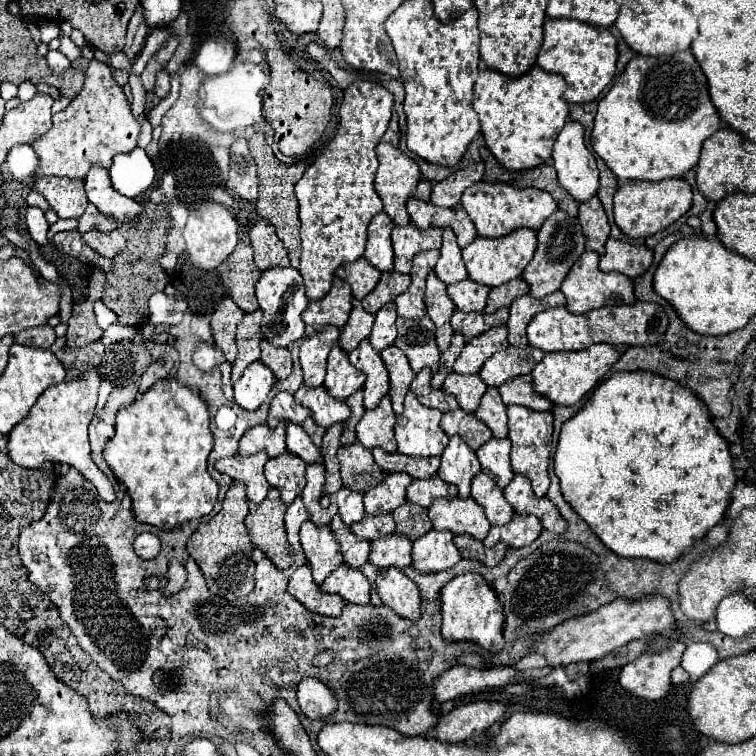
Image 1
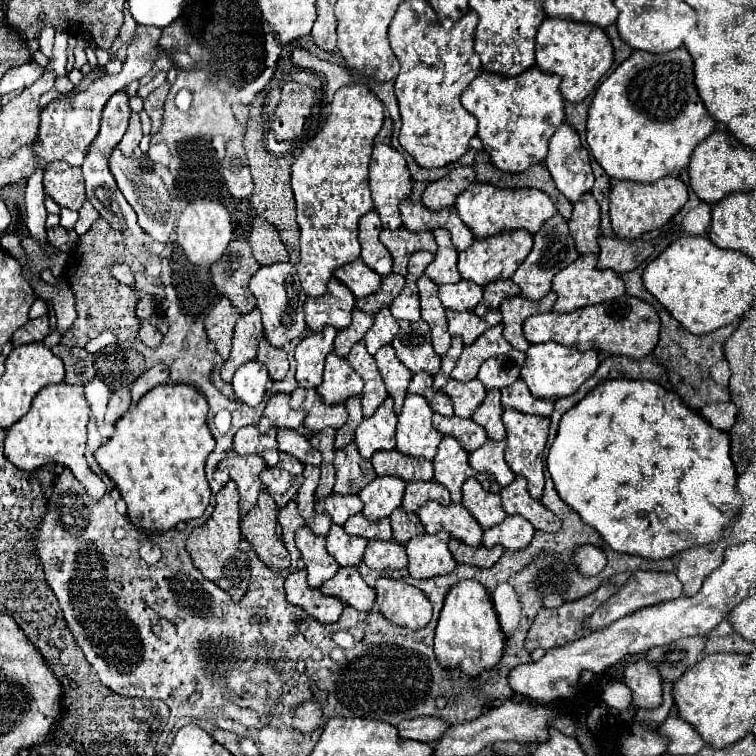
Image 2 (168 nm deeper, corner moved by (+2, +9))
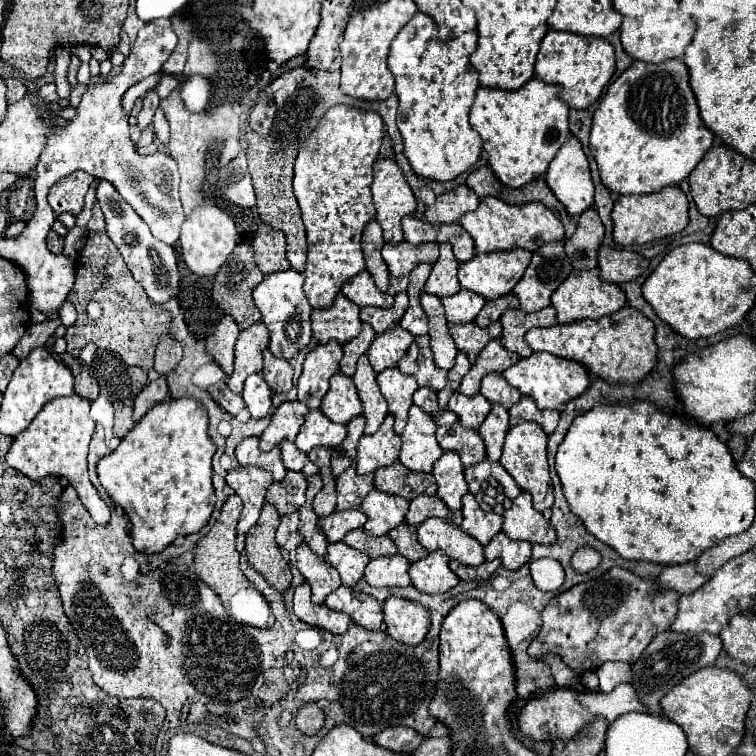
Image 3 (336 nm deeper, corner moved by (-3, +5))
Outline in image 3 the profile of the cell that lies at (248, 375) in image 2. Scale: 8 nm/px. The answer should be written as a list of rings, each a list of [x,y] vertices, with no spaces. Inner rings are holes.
[[[261,374],[247,376],[241,396],[251,412],[251,418],[263,418],[271,408],[271,388]]]

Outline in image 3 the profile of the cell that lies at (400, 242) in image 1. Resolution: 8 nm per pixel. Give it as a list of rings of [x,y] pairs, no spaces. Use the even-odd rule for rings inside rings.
[[[399,242],[395,246],[385,244],[383,246],[383,260],[389,266],[391,280],[389,280],[389,294],[395,296],[401,290],[407,290],[409,286],[409,274],[419,262],[435,262],[439,258],[439,244],[427,242],[427,244],[409,244]]]

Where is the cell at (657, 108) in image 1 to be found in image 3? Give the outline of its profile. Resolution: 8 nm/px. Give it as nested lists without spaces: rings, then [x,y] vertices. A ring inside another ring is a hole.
[[[635,60],[605,92],[593,116],[589,150],[599,166],[603,184],[619,194],[651,194],[665,186],[685,180],[701,162],[703,154],[713,146],[715,134],[703,124],[695,94],[689,86],[689,70],[683,60],[665,60],[661,64],[645,64]]]

